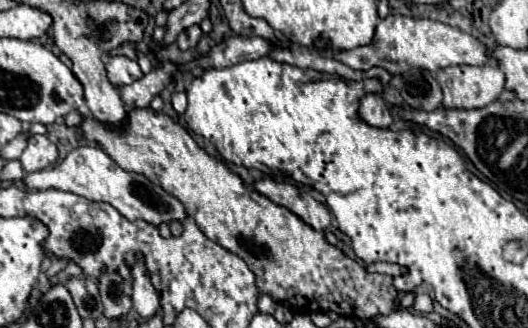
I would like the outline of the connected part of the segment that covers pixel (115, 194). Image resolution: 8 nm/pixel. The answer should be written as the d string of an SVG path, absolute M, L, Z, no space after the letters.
M76 147L66 155L66 159L50 169L34 171L24 175L24 185L30 191L38 189L60 189L60 191L70 191L76 195L82 195L90 201L102 201L110 203L114 209L118 209L126 219L146 219L152 225L160 225L164 221L184 221L186 219L186 209L178 199L162 191L162 187L150 183L144 175L124 171L118 167L100 147Z

